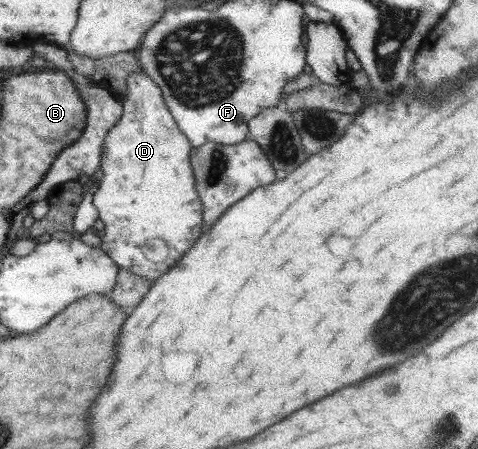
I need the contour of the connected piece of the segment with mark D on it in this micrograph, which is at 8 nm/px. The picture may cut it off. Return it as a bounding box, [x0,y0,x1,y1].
[92,71,203,284]

